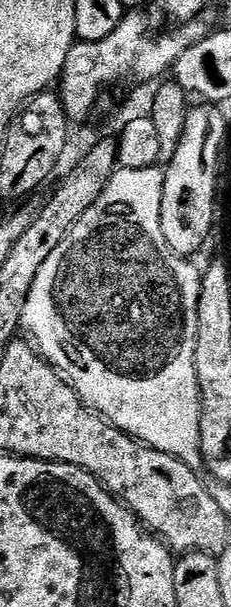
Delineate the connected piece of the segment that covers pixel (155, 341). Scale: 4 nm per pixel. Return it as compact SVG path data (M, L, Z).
M145 167L141 171L116 168L105 191L81 215L79 222L65 235L61 247L41 263L41 271L37 271L37 279L33 279L33 287L29 291L29 299L23 312L22 332L33 342L38 354L48 361L54 369L75 388L75 394L93 413L99 414L105 421L111 422L136 441L151 445L157 451L165 451L165 455L173 455L192 467L200 464L199 455L199 424L201 423L201 403L199 402L199 380L195 366L197 351L197 311L199 310L199 292L201 291L201 273L194 269L186 257L179 257L165 243L165 231L161 231L161 195L163 194L164 170L159 167Z

